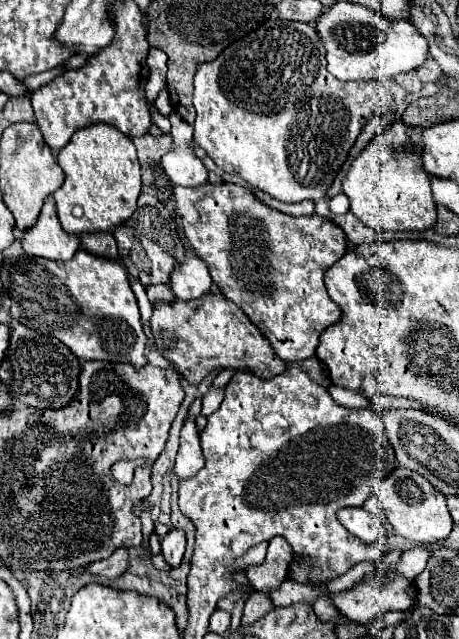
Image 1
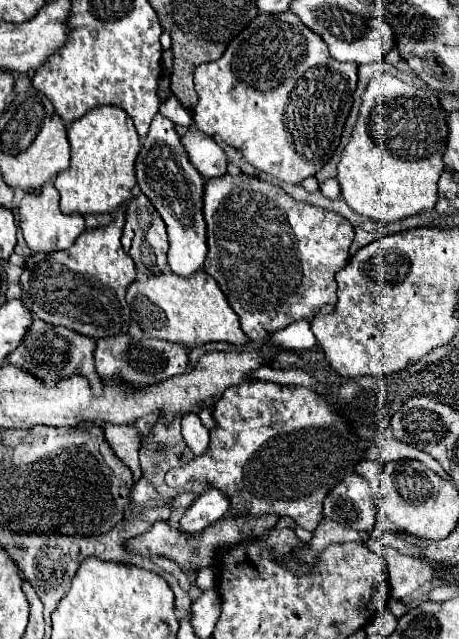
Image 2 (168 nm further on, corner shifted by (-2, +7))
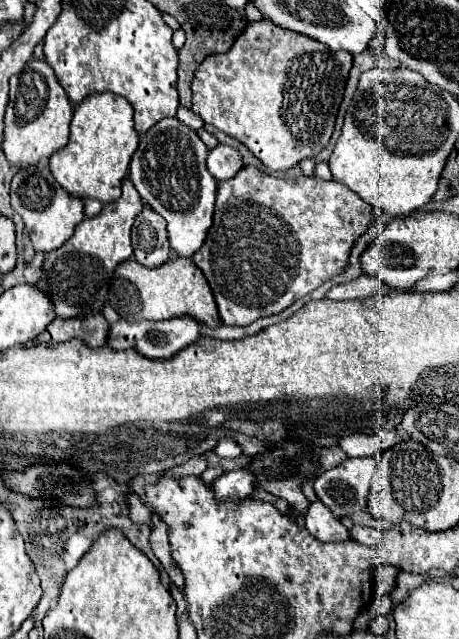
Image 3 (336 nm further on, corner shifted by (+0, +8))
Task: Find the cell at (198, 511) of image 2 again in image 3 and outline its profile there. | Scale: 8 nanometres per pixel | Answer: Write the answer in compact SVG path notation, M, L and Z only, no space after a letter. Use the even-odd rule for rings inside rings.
M249 469L223 473L213 483L213 489L215 489L215 497L221 501L239 501L253 493L253 489L255 489L253 473L249 473Z

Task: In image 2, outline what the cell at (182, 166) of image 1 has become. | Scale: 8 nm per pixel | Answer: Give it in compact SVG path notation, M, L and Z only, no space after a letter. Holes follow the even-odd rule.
M189 124L189 132L181 136L181 142L195 170L199 170L203 178L219 178L225 174L227 168L225 152L215 144L211 136L203 134L201 130L197 130L197 126Z

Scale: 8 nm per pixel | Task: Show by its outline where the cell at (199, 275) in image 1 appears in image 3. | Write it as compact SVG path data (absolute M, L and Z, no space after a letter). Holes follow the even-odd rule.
M173 117L153 125L141 137L139 147L131 157L129 177L133 179L143 201L165 217L171 249L181 257L193 257L193 253L203 245L213 223L217 181L207 171L207 153L209 149L199 135Z

